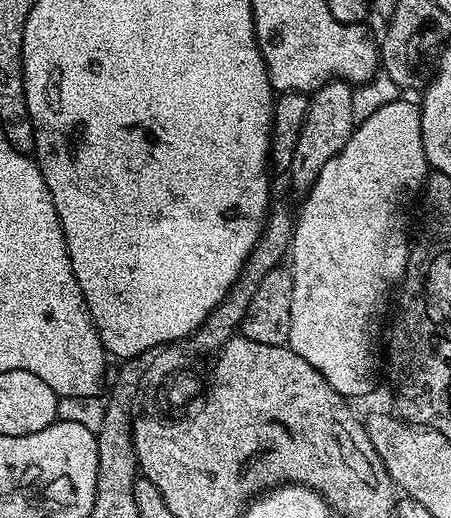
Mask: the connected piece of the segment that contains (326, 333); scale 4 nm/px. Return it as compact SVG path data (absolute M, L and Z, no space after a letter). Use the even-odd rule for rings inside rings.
M398 100L391 104L383 104L383 108L379 108L379 112L375 112L372 116L367 116L367 120L356 123L352 136L347 140L347 144L343 144L340 152L331 160L327 160L327 164L323 164L323 172L319 172L317 182L310 190L304 195L305 203L301 206L301 214L296 215L295 225L293 228L293 244L291 247L291 269L293 272L293 291L291 292L291 336L287 343L290 350L294 350L299 356L303 356L303 360L307 360L307 364L311 364L311 368L315 368L315 372L319 372L323 376L323 380L327 380L327 384L331 384L331 388L335 388L335 392L339 392L342 398L346 400L354 400L353 398L365 398L373 390L373 385L377 382L377 337L381 334L381 313L385 310L385 305L389 302L389 297L395 294L395 291L400 287L404 276L405 269L409 263L409 252L411 249L411 241L409 242L409 230L405 227L405 210L401 206L405 206L413 197L422 193L427 177L427 163L425 160L425 149L423 148L423 132L421 131L421 108L416 101L404 102Z

